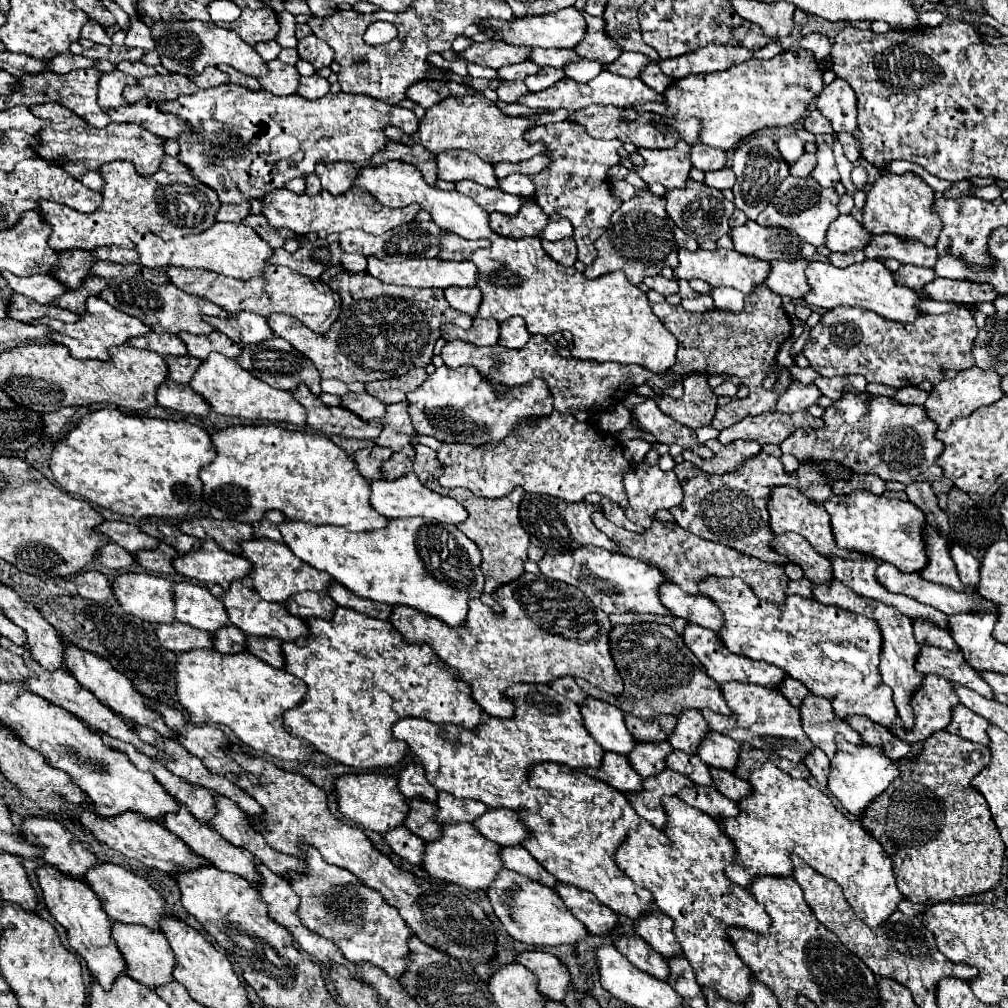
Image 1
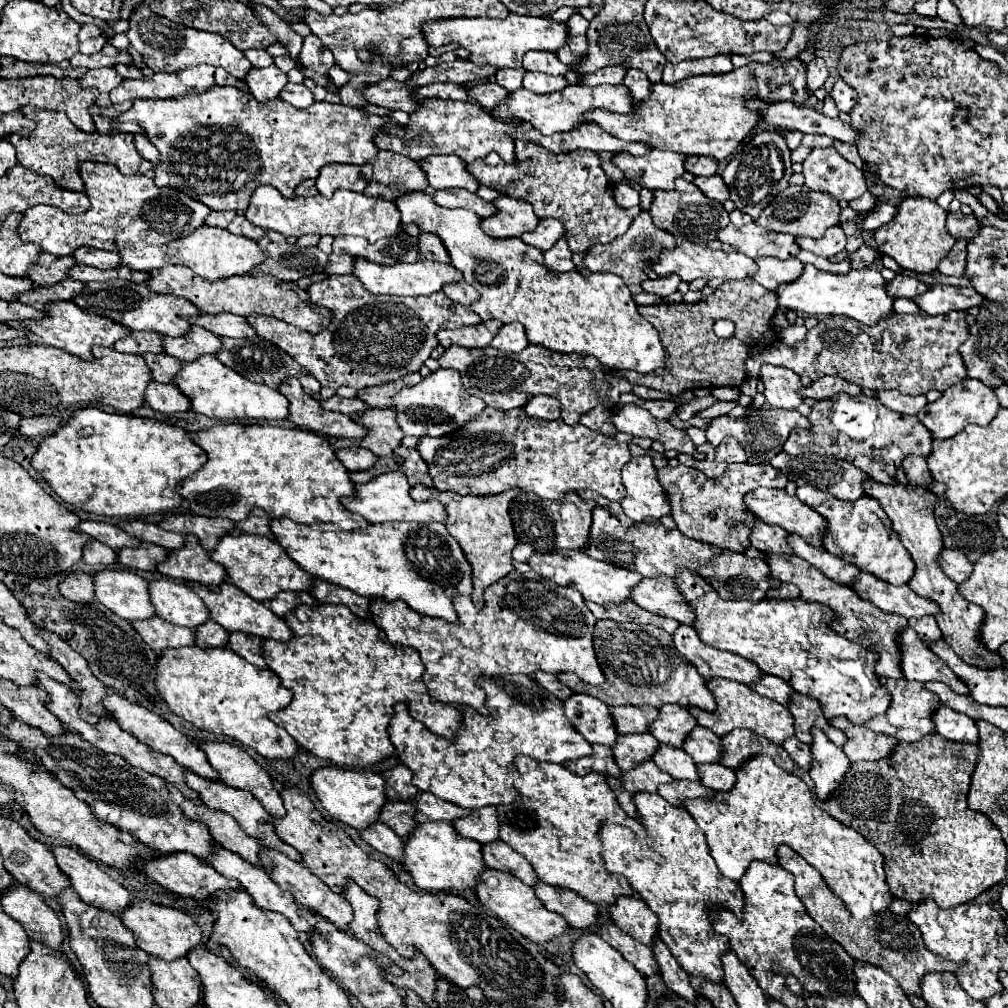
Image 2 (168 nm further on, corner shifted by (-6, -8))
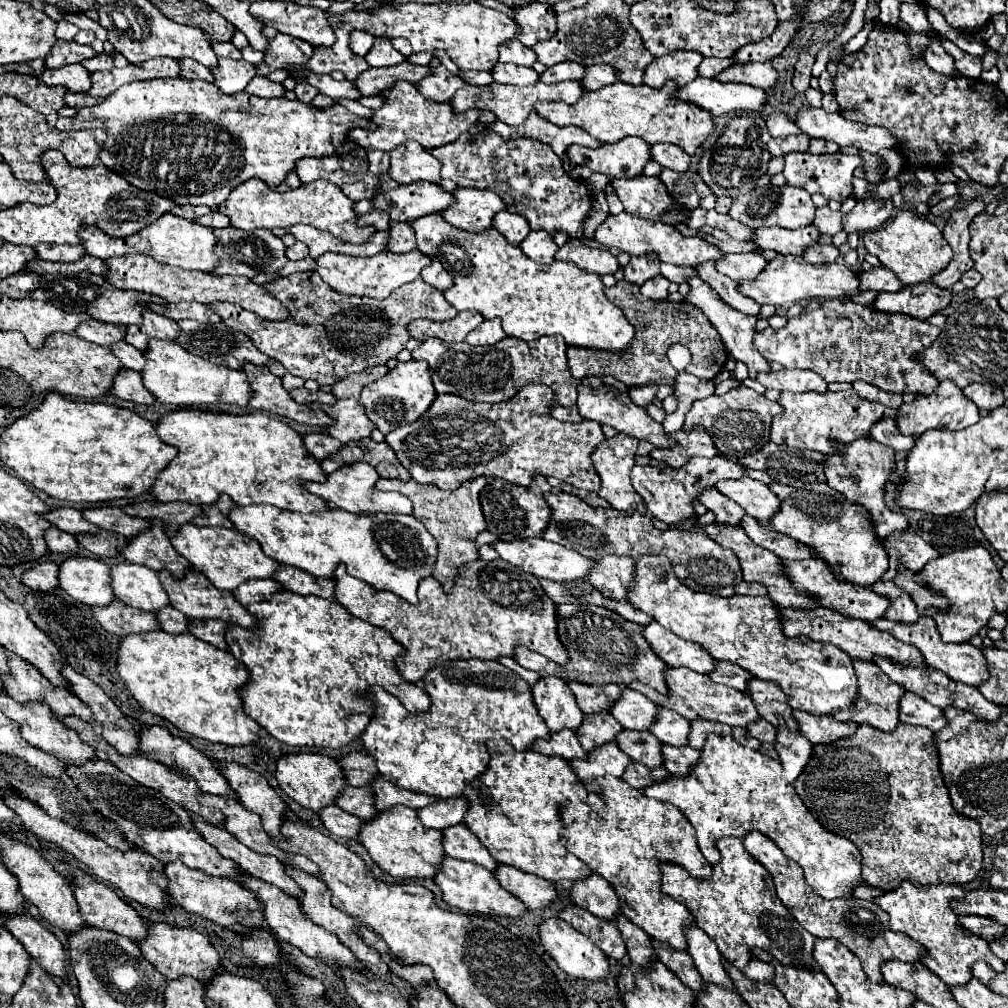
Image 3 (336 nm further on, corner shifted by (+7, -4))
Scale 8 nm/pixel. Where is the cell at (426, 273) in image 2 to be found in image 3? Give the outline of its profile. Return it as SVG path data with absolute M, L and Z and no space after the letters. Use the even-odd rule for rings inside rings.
M413 250L407 254L381 252L377 256L371 256L371 258L357 258L357 256L327 252L327 254L317 258L317 272L321 274L321 278L327 284L331 284L333 290L339 290L341 294L387 298L395 288L419 278L421 270L429 264L431 264L431 258L421 254L419 250Z

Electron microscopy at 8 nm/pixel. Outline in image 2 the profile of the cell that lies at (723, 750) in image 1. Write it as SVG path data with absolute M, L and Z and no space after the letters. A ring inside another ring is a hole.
M696 726L696 730L692 730L692 734L684 740L682 748L694 758L696 764L720 762L720 738L708 728Z

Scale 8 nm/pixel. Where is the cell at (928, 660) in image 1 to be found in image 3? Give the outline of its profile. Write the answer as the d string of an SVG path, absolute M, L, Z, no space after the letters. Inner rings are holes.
M827 608L783 610L783 632L791 638L807 636L815 642L827 642L827 644L839 646L853 660L861 660L861 662L873 662L879 656L879 658L887 658L891 662L899 662L901 666L927 666L927 662L923 660L923 654L919 654L919 650L915 650L915 646L899 642L891 634L885 634L885 632L873 628L869 622L863 622L857 618L847 618L847 616L827 610Z

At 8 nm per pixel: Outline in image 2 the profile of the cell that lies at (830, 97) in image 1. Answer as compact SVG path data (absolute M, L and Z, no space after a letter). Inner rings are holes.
M840 78L840 80L834 84L834 88L832 88L830 94L832 94L832 98L836 100L838 110L850 114L850 110L852 110L854 104L856 104L856 98L858 98L856 90L854 90L852 86L848 86L846 82L842 82L842 78Z

